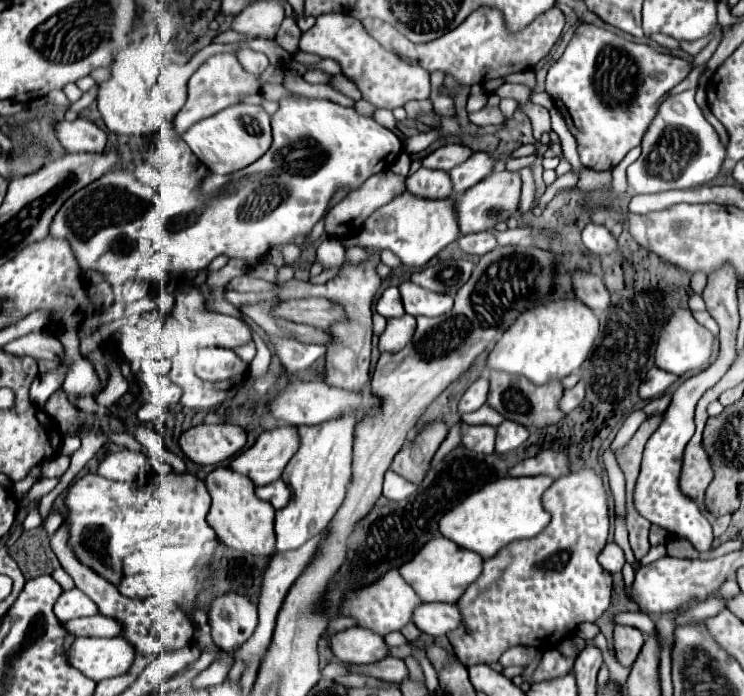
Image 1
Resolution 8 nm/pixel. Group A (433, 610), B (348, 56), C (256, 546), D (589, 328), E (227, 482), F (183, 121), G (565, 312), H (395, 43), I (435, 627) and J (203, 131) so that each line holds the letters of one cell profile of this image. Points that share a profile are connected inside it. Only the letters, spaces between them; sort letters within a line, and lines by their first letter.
A I
B
C E
D G
F
H
J

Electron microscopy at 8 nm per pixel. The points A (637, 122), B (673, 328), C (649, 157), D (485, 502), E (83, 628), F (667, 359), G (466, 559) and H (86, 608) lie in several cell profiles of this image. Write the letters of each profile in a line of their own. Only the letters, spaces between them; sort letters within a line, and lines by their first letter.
A
B F
C
D
E
G
H

